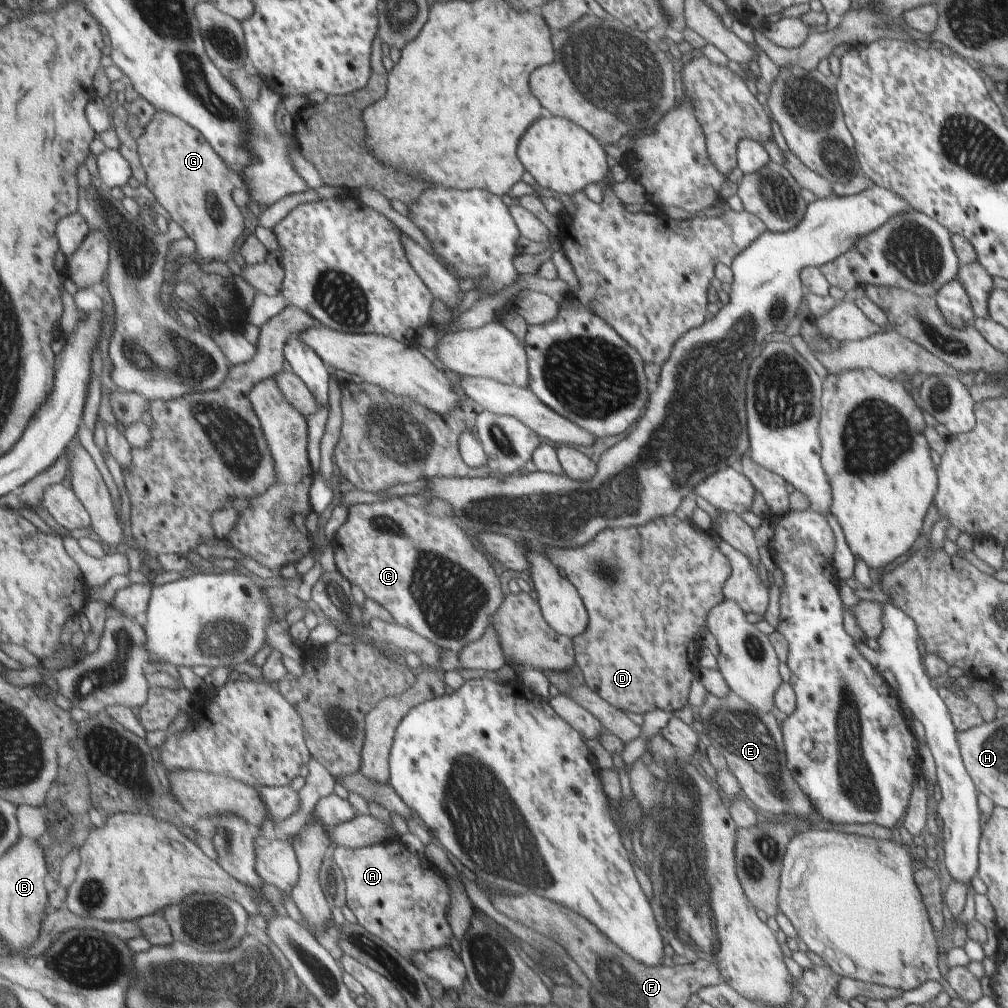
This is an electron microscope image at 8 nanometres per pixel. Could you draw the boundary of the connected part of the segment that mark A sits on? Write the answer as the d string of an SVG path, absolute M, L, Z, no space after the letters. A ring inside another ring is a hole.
M400 840L381 842L358 849L339 845L332 851L333 859L340 866L346 880L347 906L354 914L359 926L379 937L409 962L412 962L410 956L417 951L449 945L451 929L443 916L449 900L447 885L443 878L439 878L431 870L432 864L425 857L411 854Z

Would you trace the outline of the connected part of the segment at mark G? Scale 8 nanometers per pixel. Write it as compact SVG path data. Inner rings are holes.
M158 109L138 140L138 151L148 179L146 188L196 245L193 257L200 261L232 258L233 246L245 230L245 218L231 192L229 167L204 134L176 114Z

